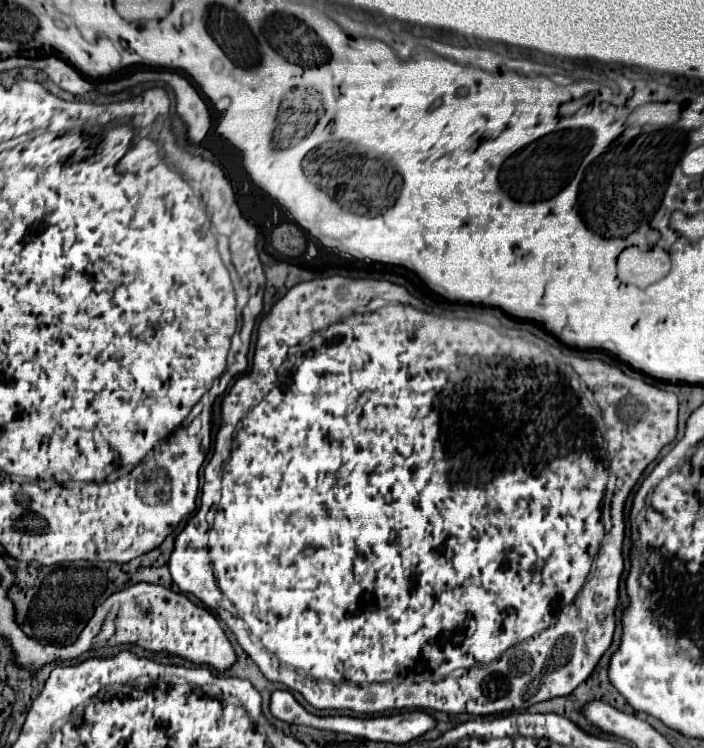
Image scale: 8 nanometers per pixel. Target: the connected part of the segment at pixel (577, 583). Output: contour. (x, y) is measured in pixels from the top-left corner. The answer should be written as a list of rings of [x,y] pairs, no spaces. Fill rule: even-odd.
[[[331,276],[299,282],[259,324],[251,374],[241,376],[223,398],[223,422],[215,436],[211,462],[205,468],[201,500],[205,508],[187,522],[187,528],[209,530],[209,542],[207,536],[195,536],[195,552],[189,552],[187,542],[181,542],[181,536],[177,536],[169,560],[173,582],[183,592],[197,596],[211,610],[217,610],[219,618],[235,634],[237,642],[255,660],[267,680],[297,690],[319,710],[333,708],[375,714],[393,708],[425,708],[485,716],[571,694],[593,672],[599,658],[611,646],[615,632],[613,610],[619,600],[619,578],[623,572],[623,504],[647,464],[653,462],[661,448],[677,434],[677,396],[639,378],[631,378],[617,366],[601,360],[579,358],[575,360],[577,368],[569,368],[537,344],[505,336],[477,320],[435,316],[409,304],[389,304],[375,312],[355,314],[361,306],[355,294],[357,286],[361,292],[361,286],[377,286],[377,280]],[[571,370],[577,372],[585,388],[593,392],[599,410],[591,404],[577,374]],[[609,466],[611,478],[615,478],[611,500],[607,498]],[[205,510],[213,512],[213,524],[207,520]],[[603,510],[607,522],[611,522],[607,532],[603,528]]]

